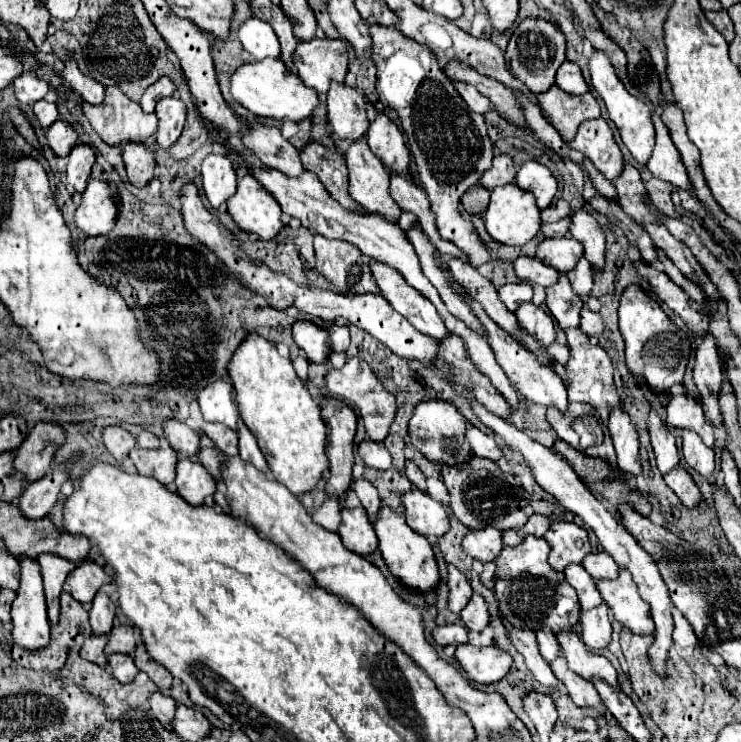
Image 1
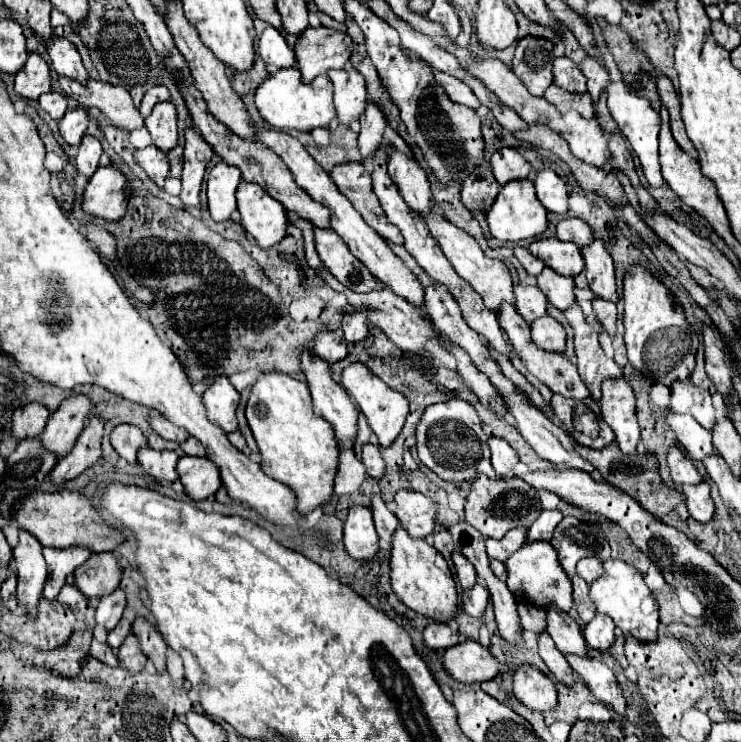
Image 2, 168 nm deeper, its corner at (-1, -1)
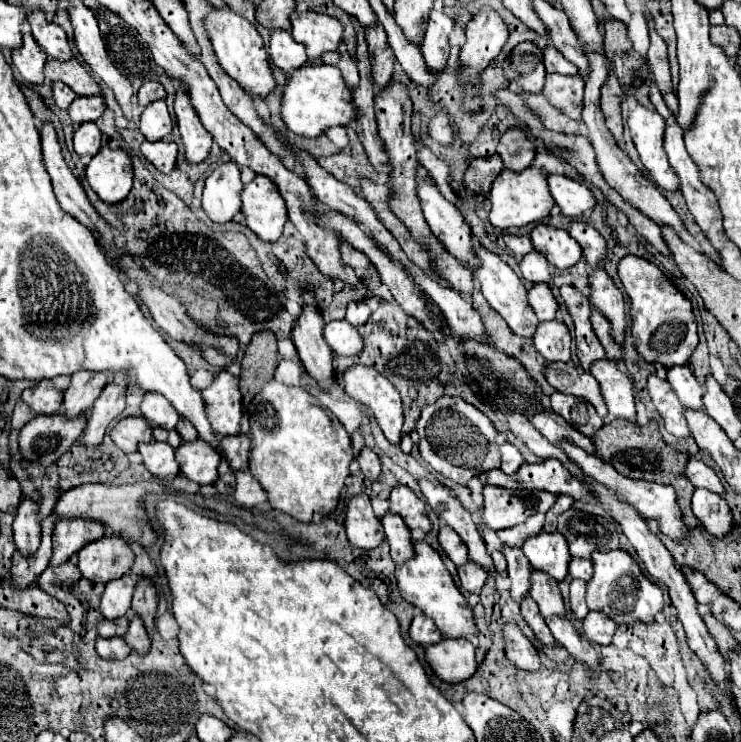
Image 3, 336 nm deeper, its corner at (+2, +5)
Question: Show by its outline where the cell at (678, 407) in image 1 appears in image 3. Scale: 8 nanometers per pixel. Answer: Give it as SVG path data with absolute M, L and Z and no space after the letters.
M672 366L668 370L668 382L684 406L696 408L696 410L702 408L702 392L704 390L688 366Z

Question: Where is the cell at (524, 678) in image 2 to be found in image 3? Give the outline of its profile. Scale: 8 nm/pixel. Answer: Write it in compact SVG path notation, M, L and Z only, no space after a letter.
M514 620L504 624L504 642L506 642L506 658L514 668L522 672L534 672L540 668L540 658L530 640L522 634Z

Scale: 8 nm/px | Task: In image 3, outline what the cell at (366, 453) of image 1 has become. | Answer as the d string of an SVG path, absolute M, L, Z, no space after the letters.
M362 448L362 452L358 454L358 462L360 462L360 470L368 480L376 480L380 476L380 460L376 452L372 452L370 448Z

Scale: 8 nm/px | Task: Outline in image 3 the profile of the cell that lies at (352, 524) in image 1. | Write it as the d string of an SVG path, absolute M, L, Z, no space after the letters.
M358 494L350 500L346 512L346 534L356 548L376 548L384 538L382 522L376 518L366 494Z

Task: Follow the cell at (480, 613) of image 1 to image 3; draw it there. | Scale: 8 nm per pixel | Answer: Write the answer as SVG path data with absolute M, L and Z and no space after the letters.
M466 562L466 564L458 566L458 576L460 576L460 584L462 584L464 590L480 594L482 586L488 578L488 572L476 562Z

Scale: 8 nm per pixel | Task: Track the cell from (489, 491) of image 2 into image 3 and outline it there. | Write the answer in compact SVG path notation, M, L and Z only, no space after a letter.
M496 486L484 488L484 510L480 512L482 522L492 530L512 528L524 522L528 516L548 512L556 496L544 490L504 490Z

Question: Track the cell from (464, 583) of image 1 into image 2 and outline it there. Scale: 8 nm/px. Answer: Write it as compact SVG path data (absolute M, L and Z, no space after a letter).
M453 552L453 564L455 564L455 572L457 572L457 580L461 584L463 590L469 590L477 576L475 576L475 568L471 566L471 562L467 562L467 558L463 558L463 554Z

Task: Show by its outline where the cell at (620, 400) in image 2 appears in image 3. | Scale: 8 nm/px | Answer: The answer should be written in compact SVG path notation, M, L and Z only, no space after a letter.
M598 360L590 366L590 374L598 380L608 406L608 418L626 418L636 422L636 404L630 378L610 360Z

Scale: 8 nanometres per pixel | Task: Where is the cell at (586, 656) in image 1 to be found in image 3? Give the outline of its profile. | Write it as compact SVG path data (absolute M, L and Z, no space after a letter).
M534 570L530 576L532 588L530 588L530 596L536 600L536 604L540 606L540 612L544 618L548 616L564 616L566 608L564 608L564 600L558 588L558 582L552 580L552 576L546 576L544 572Z

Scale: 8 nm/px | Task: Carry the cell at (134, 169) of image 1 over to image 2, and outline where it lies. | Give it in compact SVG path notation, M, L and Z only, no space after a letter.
M153 144L145 146L141 150L135 150L135 160L157 186L163 186L163 182L169 174L169 160L163 150L159 150Z

